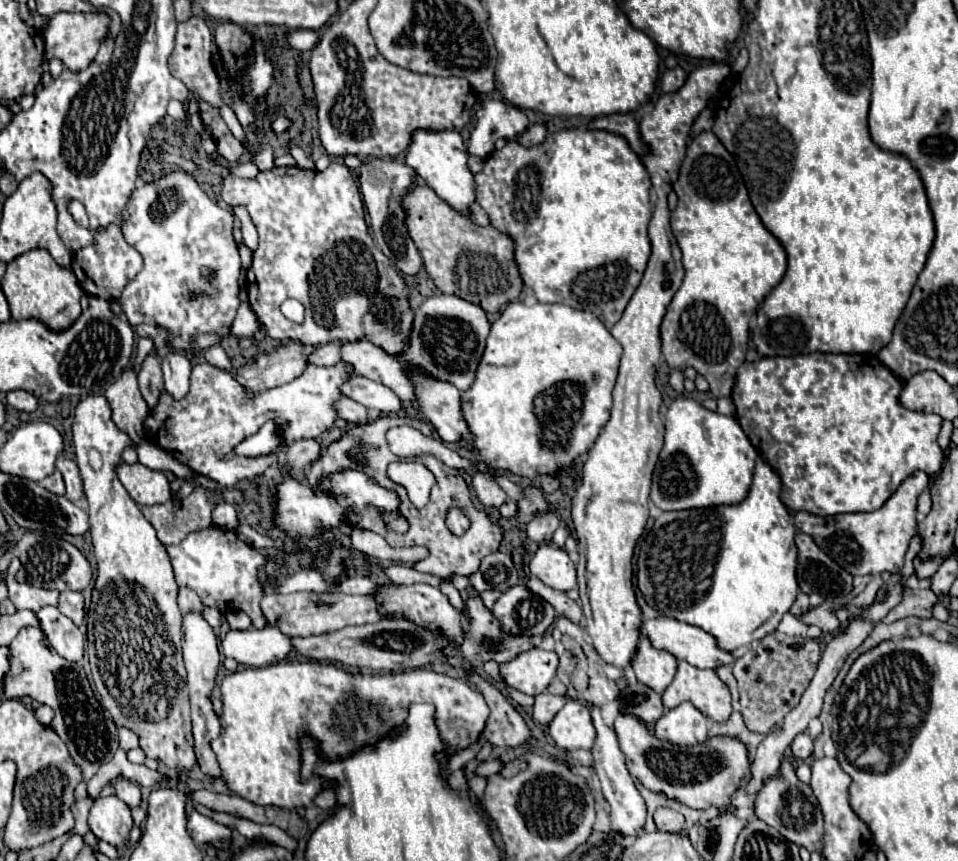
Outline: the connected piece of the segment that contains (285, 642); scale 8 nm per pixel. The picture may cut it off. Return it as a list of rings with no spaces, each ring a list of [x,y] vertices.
[[[276,626],[264,630],[230,630],[222,640],[224,654],[248,666],[268,666],[288,660],[294,652],[292,636]]]

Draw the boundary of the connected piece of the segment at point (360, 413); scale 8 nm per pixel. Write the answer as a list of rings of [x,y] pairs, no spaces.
[[[338,398],[334,404],[332,404],[334,412],[338,418],[350,422],[350,424],[358,424],[358,422],[366,422],[368,420],[368,412],[364,406],[356,404],[354,400],[350,398]]]

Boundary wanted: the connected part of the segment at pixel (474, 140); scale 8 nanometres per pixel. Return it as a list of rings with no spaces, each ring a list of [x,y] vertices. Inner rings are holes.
[[[484,100],[482,108],[476,112],[476,126],[466,144],[466,152],[486,158],[496,140],[514,140],[528,126],[530,122],[520,108],[502,100]]]

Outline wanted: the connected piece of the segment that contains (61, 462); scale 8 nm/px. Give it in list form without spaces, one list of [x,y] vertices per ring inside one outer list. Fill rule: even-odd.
[[[60,456],[56,460],[56,470],[62,472],[64,476],[64,482],[66,482],[66,498],[70,502],[80,502],[84,498],[84,492],[82,492],[82,478],[80,478],[80,472],[78,472],[78,466],[74,460],[70,458],[64,458]]]

